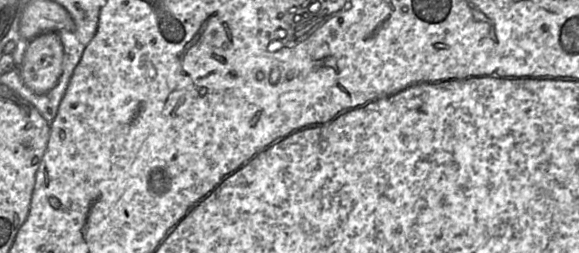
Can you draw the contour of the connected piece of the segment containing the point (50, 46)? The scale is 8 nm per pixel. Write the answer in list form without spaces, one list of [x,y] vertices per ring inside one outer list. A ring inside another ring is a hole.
[[[46,32],[32,39],[18,69],[26,87],[37,94],[53,89],[63,70],[64,48],[57,32]]]

